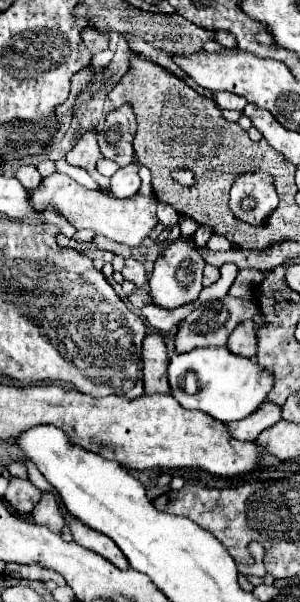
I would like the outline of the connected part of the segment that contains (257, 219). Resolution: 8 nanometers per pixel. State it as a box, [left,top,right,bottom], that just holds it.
[230,173,279,225]

